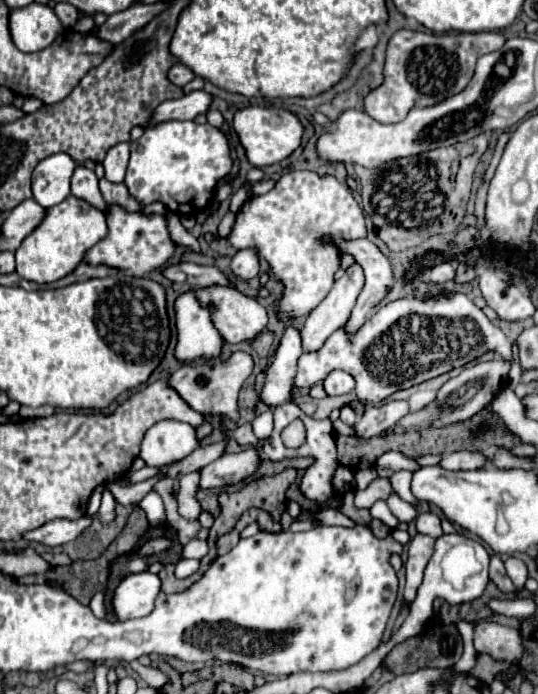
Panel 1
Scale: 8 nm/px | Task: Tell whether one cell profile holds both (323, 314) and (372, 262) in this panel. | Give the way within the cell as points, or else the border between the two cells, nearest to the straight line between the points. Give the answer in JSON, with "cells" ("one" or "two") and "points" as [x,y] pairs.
{"cells":"two","points":[[344,328],[353,311],[354,303],[357,303],[358,295],[361,294],[362,287],[365,287],[364,270],[359,263],[356,263]]}

